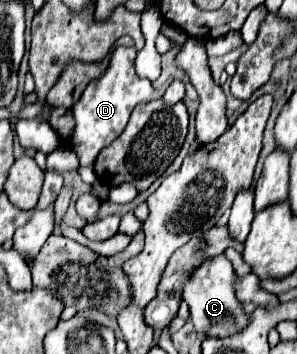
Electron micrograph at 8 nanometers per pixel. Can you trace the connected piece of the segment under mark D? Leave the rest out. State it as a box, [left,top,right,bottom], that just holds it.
[70,46,173,166]

